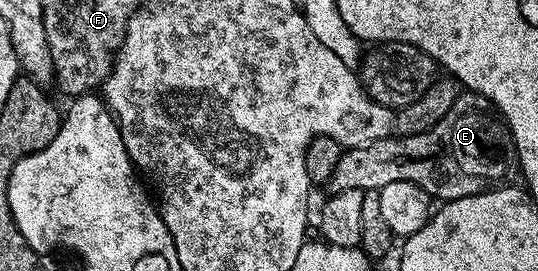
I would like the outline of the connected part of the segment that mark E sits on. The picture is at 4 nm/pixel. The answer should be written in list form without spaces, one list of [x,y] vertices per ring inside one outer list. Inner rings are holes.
[[[463,91],[452,110],[426,132],[399,136],[391,134],[362,148],[343,151],[328,181],[331,193],[360,189],[372,192],[388,182],[416,182],[438,202],[474,196],[497,185],[516,164],[514,139],[494,103],[475,92]]]

